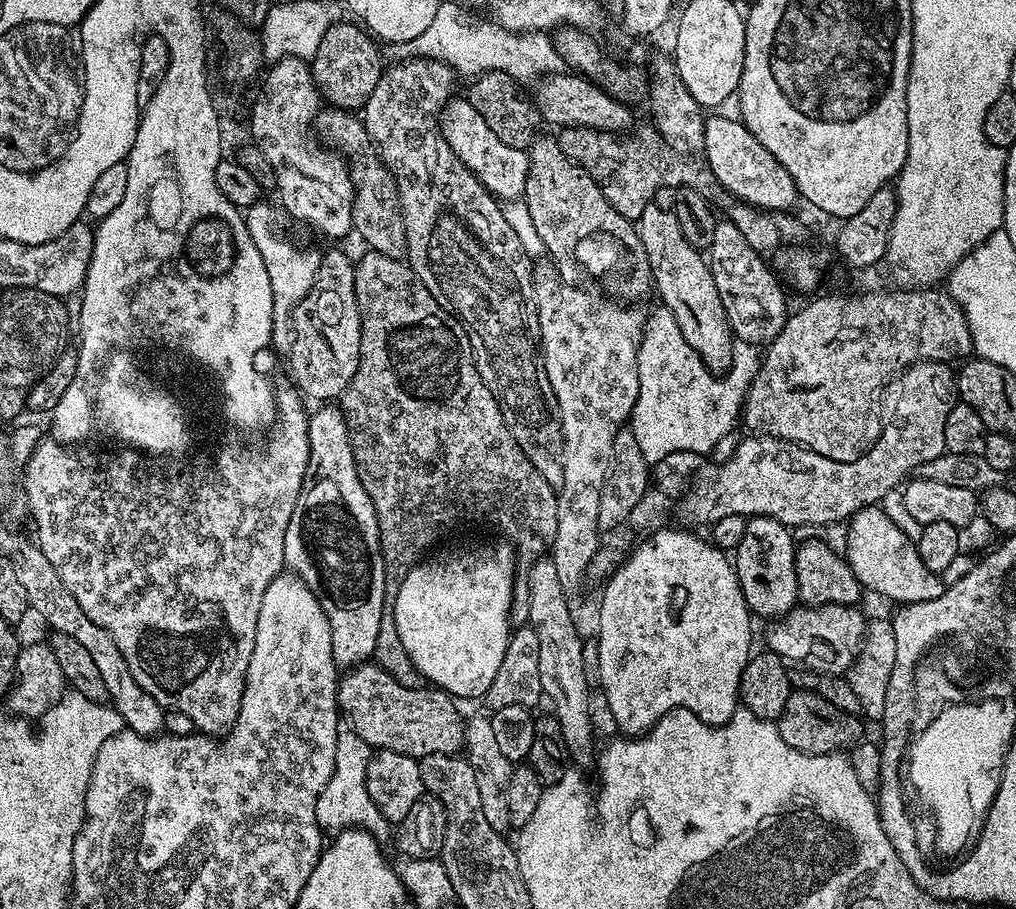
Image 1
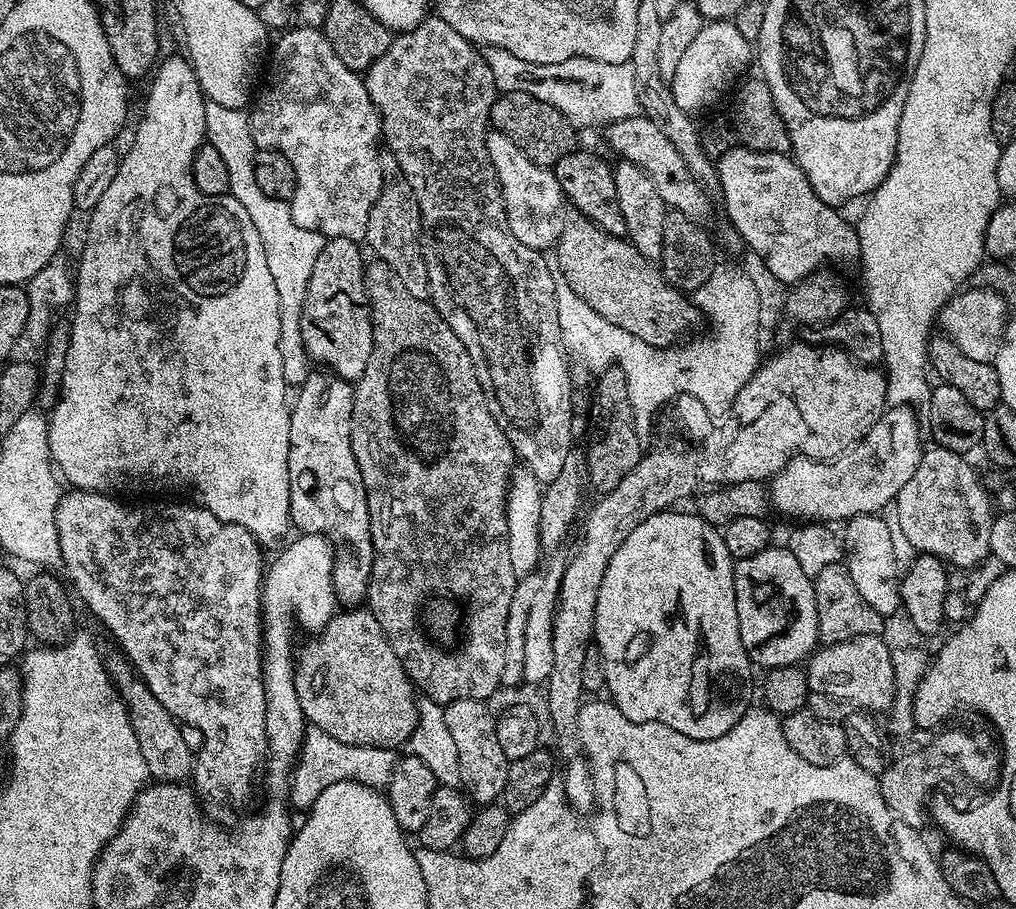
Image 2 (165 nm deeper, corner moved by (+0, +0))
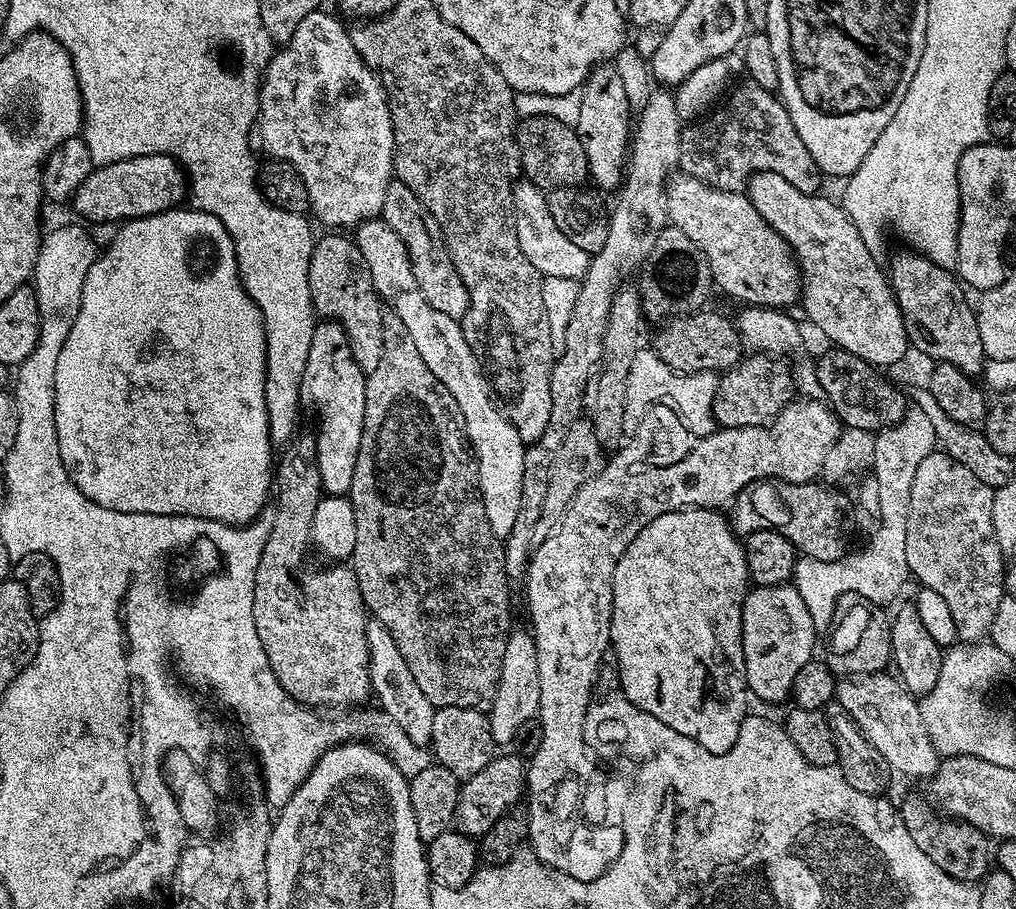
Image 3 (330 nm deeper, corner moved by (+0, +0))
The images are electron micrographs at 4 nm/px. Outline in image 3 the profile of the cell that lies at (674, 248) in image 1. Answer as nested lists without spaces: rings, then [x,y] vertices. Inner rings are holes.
[[[601,62],[587,73],[579,94],[578,122],[574,127],[586,153],[589,177],[602,188],[617,189],[623,181],[630,144],[630,120],[628,124],[627,119],[632,107],[626,98],[626,86],[611,63]]]

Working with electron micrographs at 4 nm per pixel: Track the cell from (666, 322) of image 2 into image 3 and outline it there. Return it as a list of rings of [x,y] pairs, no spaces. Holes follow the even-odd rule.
[[[697,310],[687,316],[673,316],[656,336],[654,351],[676,372],[723,374],[742,359],[742,337],[733,321],[716,312]]]

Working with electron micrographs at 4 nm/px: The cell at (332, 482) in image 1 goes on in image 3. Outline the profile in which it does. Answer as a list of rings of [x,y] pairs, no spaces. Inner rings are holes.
[[[321,319],[314,330],[310,354],[300,379],[299,403],[316,411],[316,455],[320,487],[327,495],[351,493],[358,446],[366,410],[366,374],[354,362],[346,330],[336,320]]]

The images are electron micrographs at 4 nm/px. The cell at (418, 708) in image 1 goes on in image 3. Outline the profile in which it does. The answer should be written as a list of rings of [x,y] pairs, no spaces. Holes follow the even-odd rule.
[[[308,435],[300,436],[290,444],[283,449],[284,457],[281,460],[279,457],[274,468],[276,513],[270,516],[266,546],[260,552],[258,570],[254,574],[254,630],[258,630],[258,642],[262,642],[273,674],[296,701],[313,710],[319,709],[319,704],[325,704],[328,708],[348,708],[351,704],[360,704],[367,696],[373,695],[372,683],[368,677],[366,642],[370,616],[364,607],[358,578],[347,563],[332,562],[324,566],[328,568],[311,568],[308,565],[312,519],[322,495],[320,475],[314,459],[316,442]]]

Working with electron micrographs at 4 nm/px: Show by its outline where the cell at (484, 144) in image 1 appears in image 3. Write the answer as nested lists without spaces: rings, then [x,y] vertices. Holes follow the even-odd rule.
[[[527,178],[515,181],[512,190],[512,207],[516,218],[518,246],[522,246],[522,254],[530,258],[530,266],[540,272],[541,277],[570,278],[579,281],[586,274],[590,253],[582,250],[582,246],[574,246],[562,230],[558,230],[558,222],[554,222],[554,214],[550,214],[550,206],[545,189],[533,184]]]

